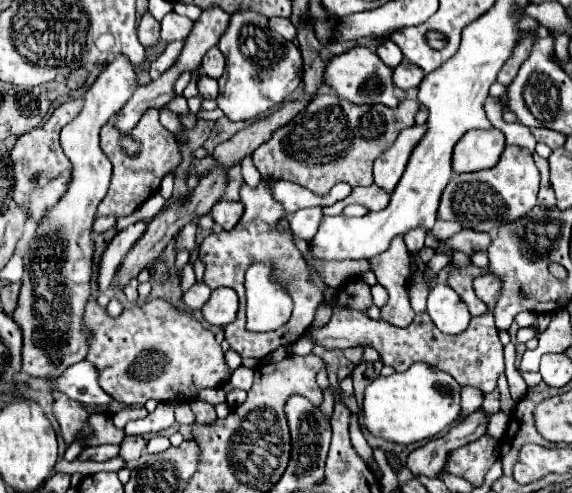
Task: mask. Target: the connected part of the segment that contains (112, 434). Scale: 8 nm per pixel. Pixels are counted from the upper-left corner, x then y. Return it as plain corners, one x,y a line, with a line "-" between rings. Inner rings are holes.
92,414
90,418
92,434
88,438
80,438
78,442
84,442
88,446
100,446
100,444
120,444
124,440
124,430
116,428
112,424
110,414

